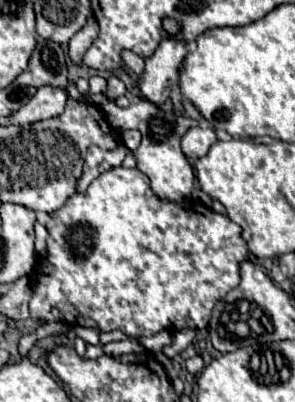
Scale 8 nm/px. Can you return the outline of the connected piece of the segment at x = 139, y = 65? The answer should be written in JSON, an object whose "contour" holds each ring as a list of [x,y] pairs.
{"contour":[[[123,51],[123,61],[125,61],[125,65],[127,65],[135,75],[143,75],[143,71],[145,71],[145,61],[143,61],[139,55],[135,55],[135,53],[131,53],[131,51]]]}

